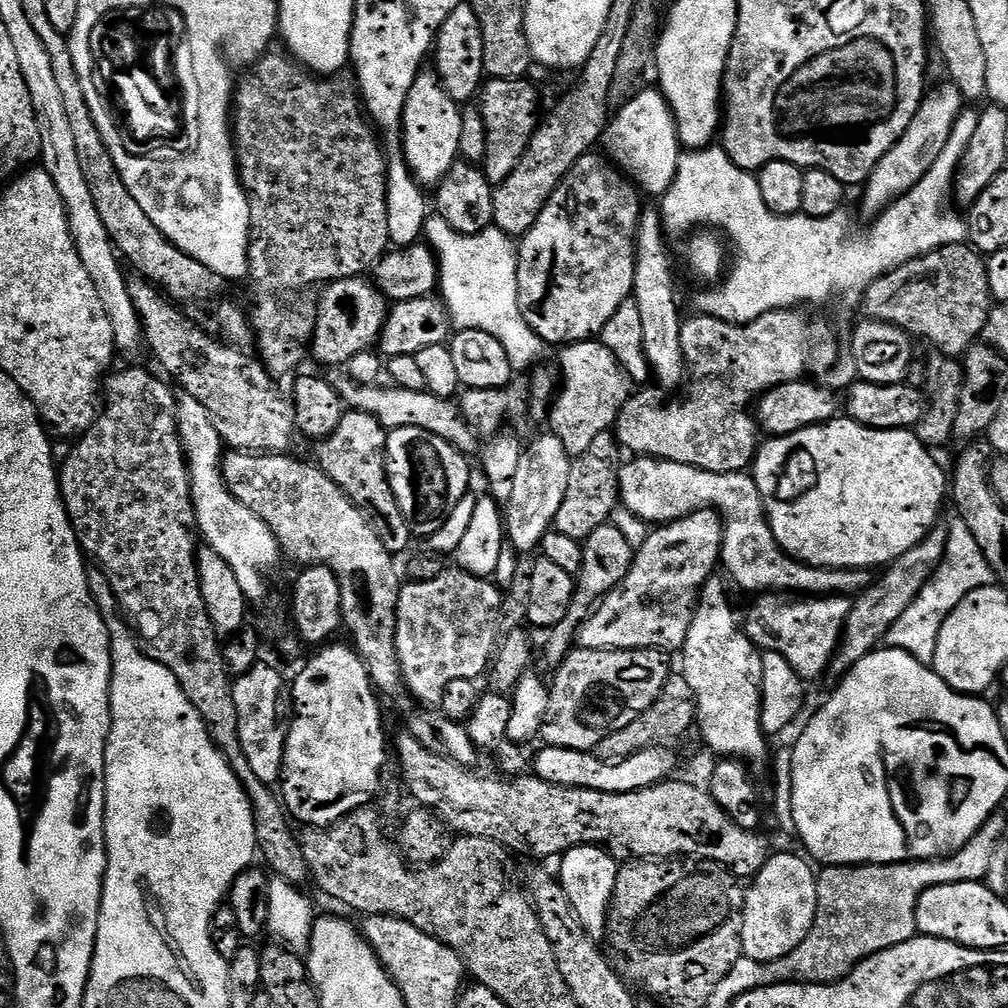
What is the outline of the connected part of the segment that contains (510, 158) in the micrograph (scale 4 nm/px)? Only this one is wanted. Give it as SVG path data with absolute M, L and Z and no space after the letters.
M528 78L523 80L489 79L479 93L478 107L480 112L483 113L484 121L486 122L486 158L482 165L482 171L484 177L494 186L506 182L506 178L510 178L514 166L518 166L518 162L523 158L529 142L532 141L532 136L536 133L537 127L541 123L540 96L536 93L536 90L538 90L537 85Z

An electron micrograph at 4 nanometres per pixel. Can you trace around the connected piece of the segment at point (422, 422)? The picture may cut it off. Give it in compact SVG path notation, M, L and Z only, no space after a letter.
M352 382L346 384L345 388L342 388L342 396L347 407L378 418L378 422L382 422L384 428L391 430L414 426L426 430L430 434L438 434L438 438L450 442L459 452L471 454L475 450L478 437L472 431L471 426L460 417L460 409L452 400L438 398L427 390L415 392L414 390L406 390L395 386L382 388L383 386L357 386Z

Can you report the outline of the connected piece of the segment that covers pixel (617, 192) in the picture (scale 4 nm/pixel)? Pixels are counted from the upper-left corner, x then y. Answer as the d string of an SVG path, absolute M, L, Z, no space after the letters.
M589 154L578 158L575 166L566 174L566 178L554 190L554 194L550 198L550 202L546 202L546 206L542 210L542 214L538 214L538 222L534 222L534 226L522 237L518 244L518 255L516 257L516 265L518 266L518 306L522 310L522 318L526 318L526 322L534 330L534 334L538 334L544 339L545 345L567 346L577 344L583 340L591 340L599 337L600 332L606 326L606 322L610 322L610 318L614 318L614 313L618 311L618 306L622 306L622 302L626 302L632 296L632 287L634 286L634 274L636 270L636 231L638 230L638 222L642 211L641 193L637 191L631 180L612 163L611 160L603 155Z

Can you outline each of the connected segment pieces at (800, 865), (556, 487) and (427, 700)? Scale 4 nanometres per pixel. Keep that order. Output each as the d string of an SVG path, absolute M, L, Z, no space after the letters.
M780 852L777 856L776 853L769 855L766 866L762 866L762 870L749 883L752 885L747 885L744 894L744 921L740 937L744 947L743 955L749 956L752 960L770 962L790 954L790 950L794 950L794 946L804 941L806 934L812 928L818 906L817 873L814 868L812 872L811 866L813 865L803 855L800 856L791 856L788 852Z
M551 434L540 436L531 445L525 447L522 454L522 462L518 462L518 474L514 477L514 491L503 505L504 530L509 545L517 548L520 554L532 554L541 547L543 538L556 523L558 509L562 506L562 498L566 498L566 485L570 482L570 470L572 469L573 457Z
M452 566L440 573L438 578L430 581L412 580L401 587L396 611L398 662L402 666L407 691L413 692L422 703L428 704L424 706L443 705L446 686L450 686L450 682L479 681L489 671L498 647L496 627L499 608L505 595L492 583L491 579L475 576L459 566Z

